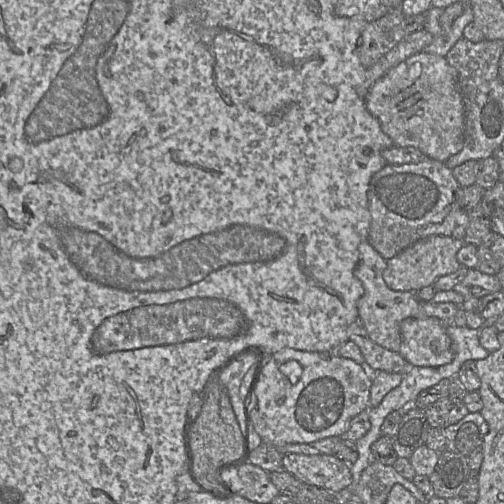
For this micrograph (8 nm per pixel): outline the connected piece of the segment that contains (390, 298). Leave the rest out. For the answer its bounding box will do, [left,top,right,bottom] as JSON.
[354,239,459,352]

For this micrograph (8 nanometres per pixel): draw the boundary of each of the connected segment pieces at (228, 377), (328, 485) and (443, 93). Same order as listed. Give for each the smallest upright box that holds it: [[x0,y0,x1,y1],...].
[[220,352,258,433],[283,454,352,493],[366,50,464,162]]

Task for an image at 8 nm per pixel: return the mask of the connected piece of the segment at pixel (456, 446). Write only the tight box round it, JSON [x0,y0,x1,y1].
[446,412,488,457]

